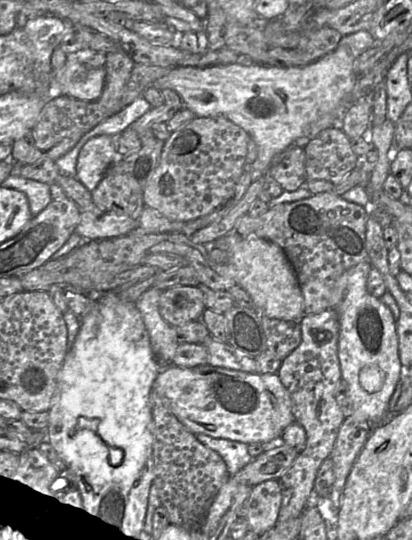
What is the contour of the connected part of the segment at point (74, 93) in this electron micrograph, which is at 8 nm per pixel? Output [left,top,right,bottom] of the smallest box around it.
[59,49,106,101]

